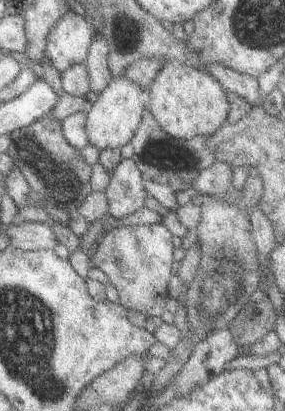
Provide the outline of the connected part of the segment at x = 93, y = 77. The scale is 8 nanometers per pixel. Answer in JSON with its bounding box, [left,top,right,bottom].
[83,32,113,94]

